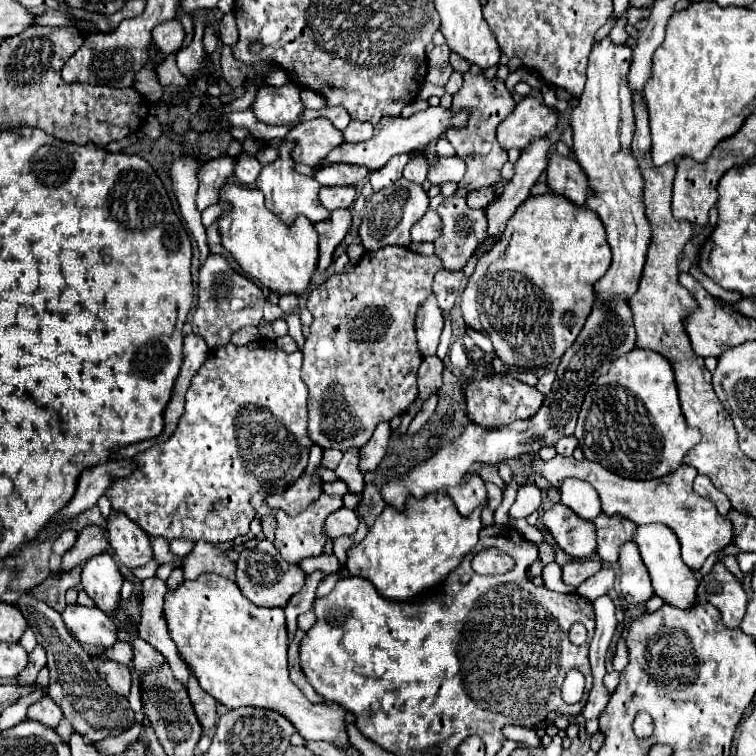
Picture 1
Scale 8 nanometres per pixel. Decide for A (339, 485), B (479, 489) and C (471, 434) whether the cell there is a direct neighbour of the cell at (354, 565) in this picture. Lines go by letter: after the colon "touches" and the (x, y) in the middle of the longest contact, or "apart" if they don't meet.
A: apart
B: touches (457, 508)
C: touches (415, 497)

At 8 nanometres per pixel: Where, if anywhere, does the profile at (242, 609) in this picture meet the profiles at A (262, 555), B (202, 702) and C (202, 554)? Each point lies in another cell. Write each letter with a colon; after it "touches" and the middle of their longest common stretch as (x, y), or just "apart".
A: touches (252, 601)
B: touches (203, 688)
C: touches (213, 573)

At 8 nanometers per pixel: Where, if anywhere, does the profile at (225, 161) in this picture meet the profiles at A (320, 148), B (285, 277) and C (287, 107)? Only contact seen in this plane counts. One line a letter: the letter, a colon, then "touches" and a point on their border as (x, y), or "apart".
A: apart
B: touches (220, 190)
C: apart

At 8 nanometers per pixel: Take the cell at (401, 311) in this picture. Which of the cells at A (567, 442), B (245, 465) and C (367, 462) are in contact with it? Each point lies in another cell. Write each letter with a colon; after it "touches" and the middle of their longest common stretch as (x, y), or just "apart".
A: apart
B: touches (307, 397)
C: touches (372, 433)

